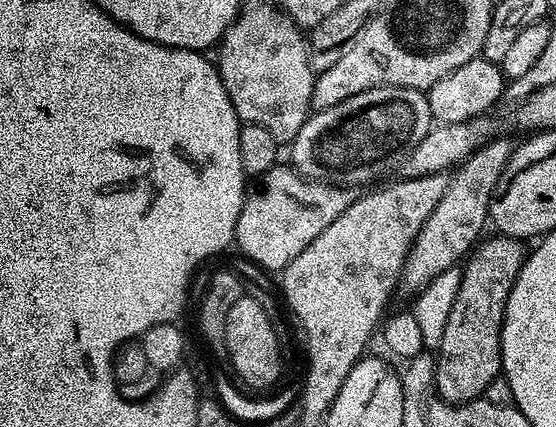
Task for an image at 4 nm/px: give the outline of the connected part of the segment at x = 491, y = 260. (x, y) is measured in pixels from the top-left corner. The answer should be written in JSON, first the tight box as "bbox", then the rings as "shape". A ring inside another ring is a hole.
{"bbox":[433,234,525,404],"shape":[[[502,234],[492,237],[492,240],[484,239],[462,265],[457,298],[453,298],[453,310],[449,310],[445,334],[441,334],[433,360],[434,395],[449,404],[468,404],[470,400],[480,399],[489,382],[501,372],[501,326],[505,302],[523,265],[525,244]]]}

